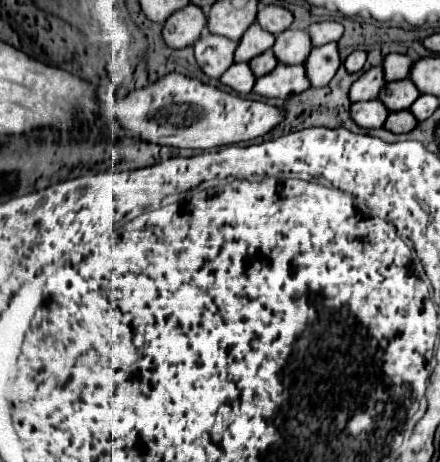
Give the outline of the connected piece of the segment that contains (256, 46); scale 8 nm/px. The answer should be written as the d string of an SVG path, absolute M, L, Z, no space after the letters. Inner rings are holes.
M254 23L254 25L250 25L250 29L244 33L244 37L240 39L234 59L236 59L236 61L250 61L250 59L254 59L256 55L268 51L268 49L274 45L274 41L276 41L274 35L270 35L268 31L264 31L262 27L258 27L258 23Z

